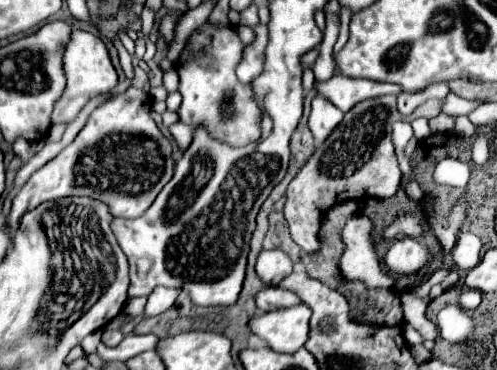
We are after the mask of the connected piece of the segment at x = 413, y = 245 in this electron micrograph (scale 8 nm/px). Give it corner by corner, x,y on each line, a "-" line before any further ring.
411,238
397,240
389,248
389,252
385,256
385,264
397,276
417,274
425,268
425,266
421,266
421,246

